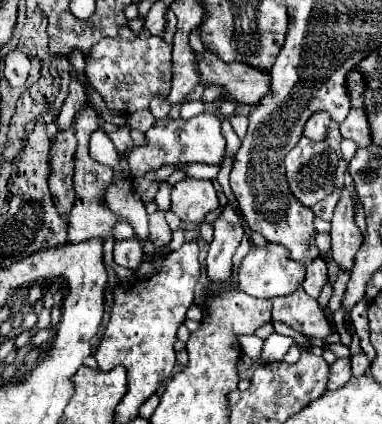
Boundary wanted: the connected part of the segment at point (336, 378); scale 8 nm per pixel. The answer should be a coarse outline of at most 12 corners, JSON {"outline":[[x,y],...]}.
{"outline":[[350,358],[330,366],[328,390],[344,386],[352,378]]}

